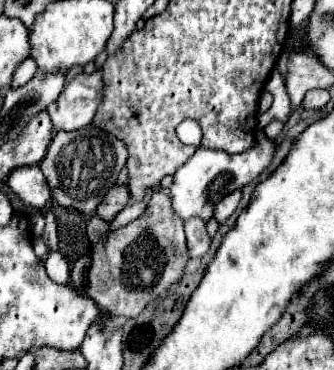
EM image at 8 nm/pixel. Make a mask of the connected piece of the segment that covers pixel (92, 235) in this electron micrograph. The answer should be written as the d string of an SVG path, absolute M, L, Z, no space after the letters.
M164 190L152 194L146 212L140 218L108 234L102 244L98 240L106 234L104 220L94 216L88 222L86 232L88 238L94 242L86 294L96 302L102 312L108 312L112 316L136 318L148 302L164 296L170 286L174 286L182 278L188 262L184 224L172 214L170 194Z

